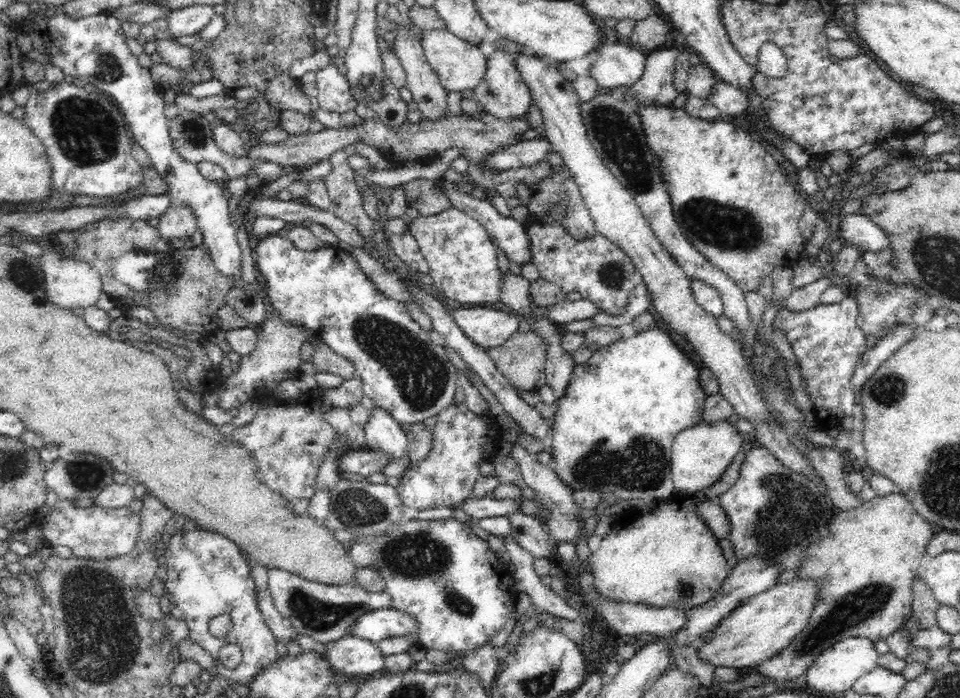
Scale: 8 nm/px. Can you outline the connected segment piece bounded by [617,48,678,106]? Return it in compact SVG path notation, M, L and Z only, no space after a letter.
M659 50L649 52L645 62L645 72L630 86L619 86L617 90L632 95L632 99L640 103L658 103L671 106L678 96L674 88L674 64L678 58L678 50Z

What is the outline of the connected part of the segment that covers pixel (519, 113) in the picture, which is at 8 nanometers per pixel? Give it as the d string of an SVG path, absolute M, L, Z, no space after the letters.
M496 49L488 57L488 69L485 77L473 88L472 99L491 116L499 120L524 120L531 103L531 90L522 80L522 75L514 66L513 56L506 51Z

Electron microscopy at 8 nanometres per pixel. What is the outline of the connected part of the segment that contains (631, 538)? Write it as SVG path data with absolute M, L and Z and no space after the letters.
M675 490L666 498L651 499L649 503L647 503L646 506L642 506L642 508L630 508L618 517L614 517L612 530L602 538L598 549L589 556L591 574L587 580L590 581L594 590L599 592L599 596L601 596L601 598L607 598L608 601L614 601L614 603L622 602L645 605L646 607L653 608L672 607L686 610L690 607L704 605L706 602L712 601L712 598L716 596L717 590L721 588L722 582L725 581L725 578L730 574L732 568L728 565L726 558L724 558L724 552L722 552L722 548L718 546L718 542L714 542L713 531L710 529L708 523L705 522L704 517L702 517L700 509L698 509L698 504L706 501L708 501L708 495L706 495L706 491L704 490Z

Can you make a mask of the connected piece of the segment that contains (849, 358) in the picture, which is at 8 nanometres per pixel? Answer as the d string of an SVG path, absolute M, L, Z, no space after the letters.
M852 294L835 304L818 303L803 311L792 311L783 306L775 315L773 328L781 330L794 350L798 361L798 372L804 391L817 412L815 425L820 430L838 428L842 418L854 416L857 410L856 394L852 385L852 376L856 364L867 351L867 339L863 331L856 325L858 318L858 301Z

